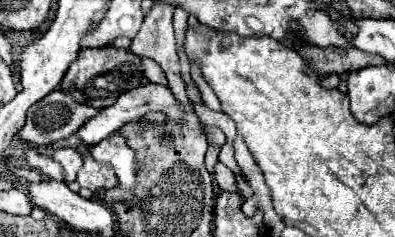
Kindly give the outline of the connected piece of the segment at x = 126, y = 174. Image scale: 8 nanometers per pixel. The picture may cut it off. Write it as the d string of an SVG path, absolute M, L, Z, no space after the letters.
M113 132L109 138L101 140L99 144L89 146L89 154L101 164L111 164L119 182L115 188L105 192L103 200L107 204L117 204L117 202L133 204L137 178L143 168L143 162L137 160L137 154L127 144L127 138L123 138L119 132Z

